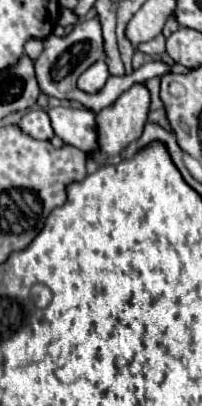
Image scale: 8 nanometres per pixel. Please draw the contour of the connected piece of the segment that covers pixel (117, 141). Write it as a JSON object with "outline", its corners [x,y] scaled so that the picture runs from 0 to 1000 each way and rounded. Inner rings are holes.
{"outline":[[[713,202],[653,212],[644,222],[624,222],[554,261],[495,271],[475,281],[475,300],[485,300],[485,355],[495,369],[465,384],[475,404],[505,404],[535,384],[564,384],[584,374],[604,374],[634,355],[673,350],[703,335],[723,291],[733,291],[733,271],[743,271],[743,222],[723,217]]]}

